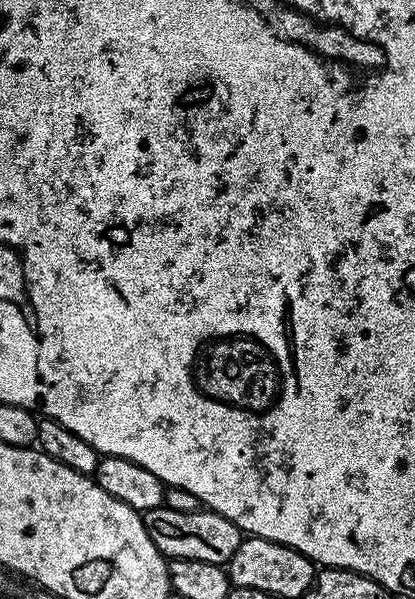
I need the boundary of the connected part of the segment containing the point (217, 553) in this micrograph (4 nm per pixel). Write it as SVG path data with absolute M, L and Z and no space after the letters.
M161 506L143 513L143 517L146 534L150 534L150 542L158 546L165 558L173 560L197 560L224 566L234 554L234 550L238 550L242 539L240 528L230 522L230 518L211 510L183 512Z

